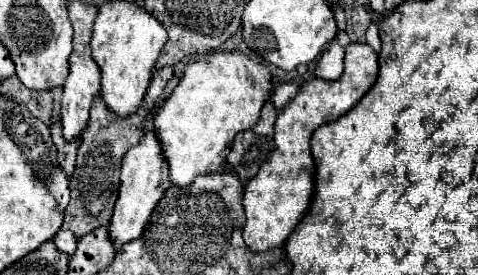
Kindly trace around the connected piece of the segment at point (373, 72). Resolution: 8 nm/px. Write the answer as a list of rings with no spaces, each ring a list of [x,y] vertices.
[[[351,42],[345,48],[345,70],[339,80],[327,82],[321,78],[307,80],[297,96],[279,112],[275,122],[275,150],[271,158],[259,168],[257,176],[245,184],[243,208],[245,208],[245,228],[243,240],[251,252],[267,252],[269,248],[283,246],[287,236],[299,224],[301,214],[309,210],[309,202],[313,196],[313,174],[315,164],[309,152],[309,138],[315,128],[321,124],[333,122],[351,110],[363,94],[375,84],[379,72],[377,54],[369,44]]]

